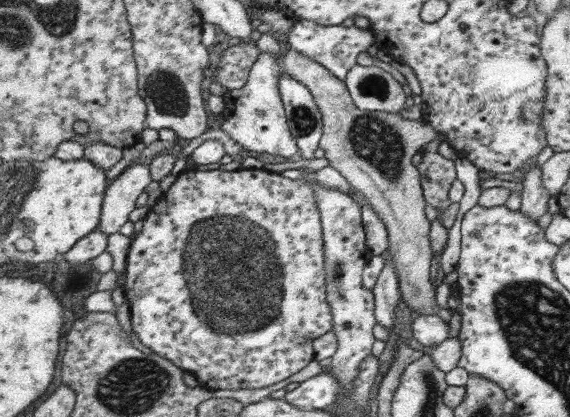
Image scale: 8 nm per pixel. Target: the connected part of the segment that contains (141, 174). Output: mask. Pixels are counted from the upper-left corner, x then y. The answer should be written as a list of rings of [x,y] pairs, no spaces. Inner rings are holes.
[[[143,163],[124,168],[116,178],[109,181],[103,194],[103,204],[95,230],[106,236],[118,233],[120,226],[135,209],[136,198],[150,181],[148,165]]]

